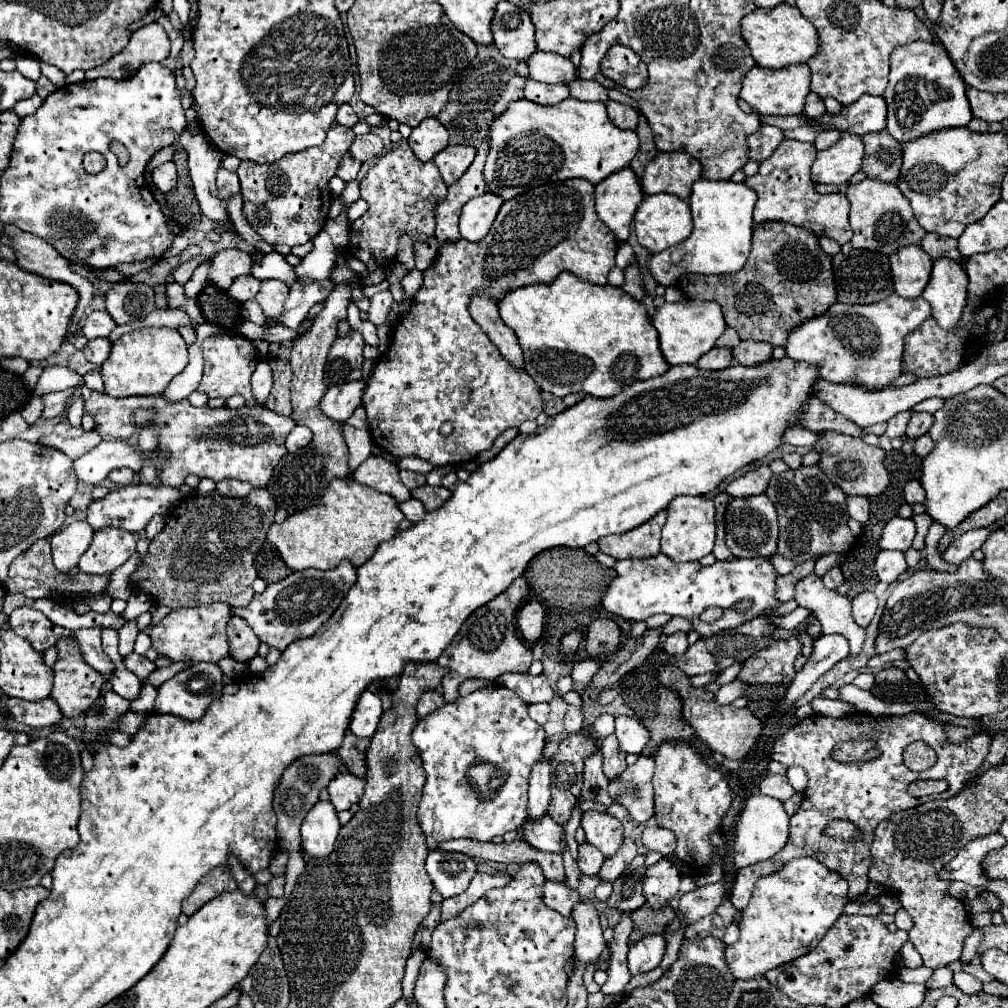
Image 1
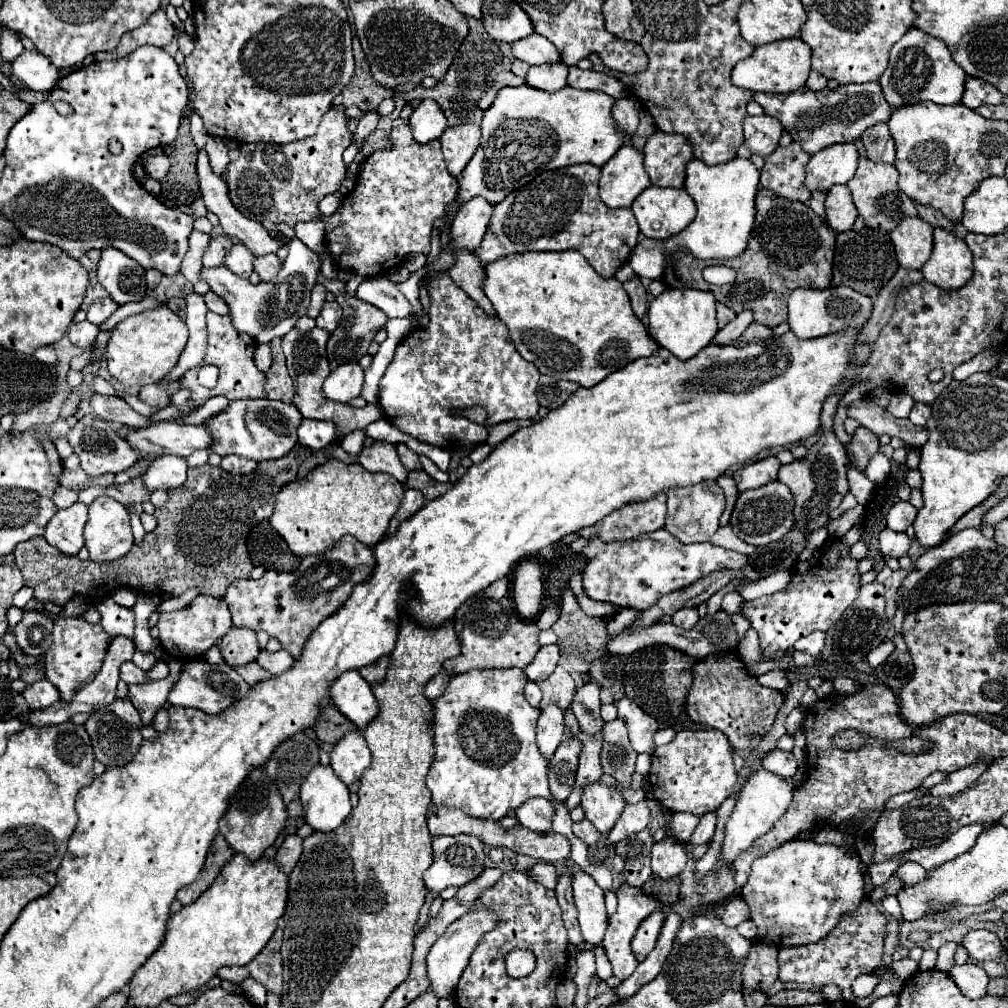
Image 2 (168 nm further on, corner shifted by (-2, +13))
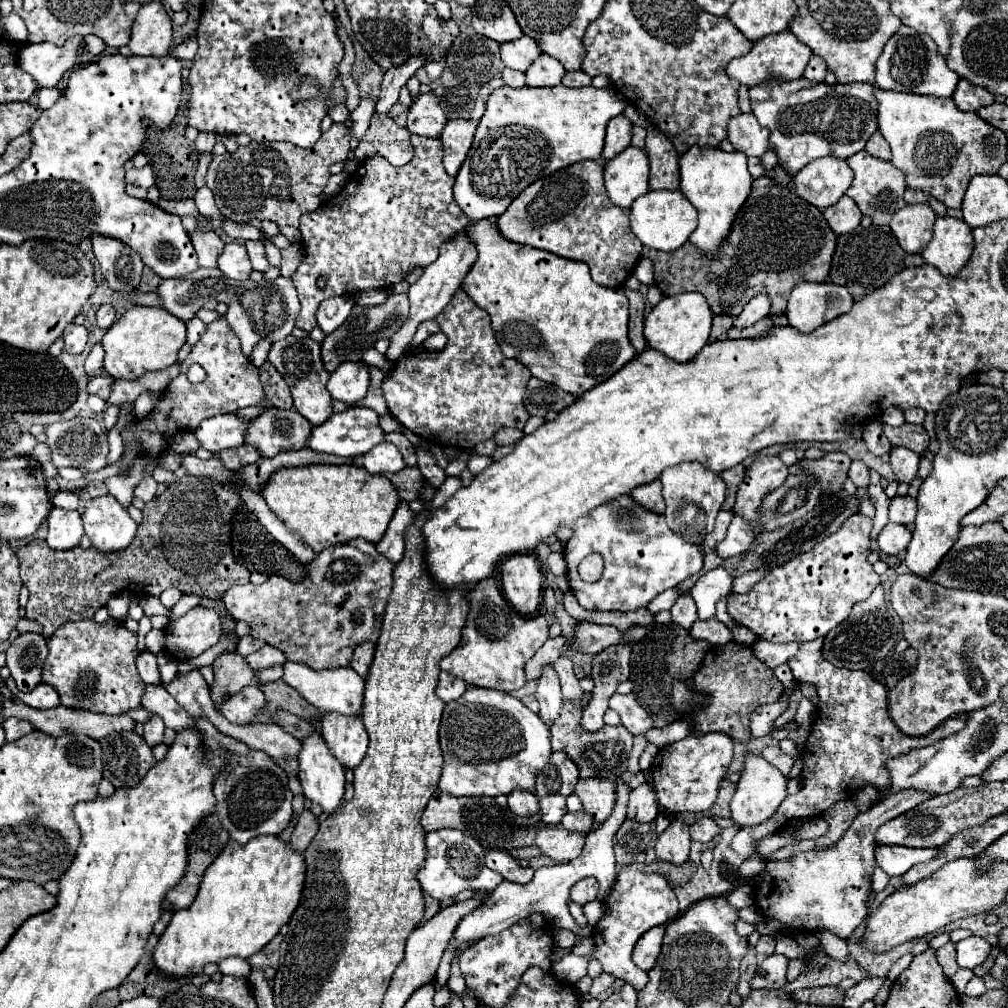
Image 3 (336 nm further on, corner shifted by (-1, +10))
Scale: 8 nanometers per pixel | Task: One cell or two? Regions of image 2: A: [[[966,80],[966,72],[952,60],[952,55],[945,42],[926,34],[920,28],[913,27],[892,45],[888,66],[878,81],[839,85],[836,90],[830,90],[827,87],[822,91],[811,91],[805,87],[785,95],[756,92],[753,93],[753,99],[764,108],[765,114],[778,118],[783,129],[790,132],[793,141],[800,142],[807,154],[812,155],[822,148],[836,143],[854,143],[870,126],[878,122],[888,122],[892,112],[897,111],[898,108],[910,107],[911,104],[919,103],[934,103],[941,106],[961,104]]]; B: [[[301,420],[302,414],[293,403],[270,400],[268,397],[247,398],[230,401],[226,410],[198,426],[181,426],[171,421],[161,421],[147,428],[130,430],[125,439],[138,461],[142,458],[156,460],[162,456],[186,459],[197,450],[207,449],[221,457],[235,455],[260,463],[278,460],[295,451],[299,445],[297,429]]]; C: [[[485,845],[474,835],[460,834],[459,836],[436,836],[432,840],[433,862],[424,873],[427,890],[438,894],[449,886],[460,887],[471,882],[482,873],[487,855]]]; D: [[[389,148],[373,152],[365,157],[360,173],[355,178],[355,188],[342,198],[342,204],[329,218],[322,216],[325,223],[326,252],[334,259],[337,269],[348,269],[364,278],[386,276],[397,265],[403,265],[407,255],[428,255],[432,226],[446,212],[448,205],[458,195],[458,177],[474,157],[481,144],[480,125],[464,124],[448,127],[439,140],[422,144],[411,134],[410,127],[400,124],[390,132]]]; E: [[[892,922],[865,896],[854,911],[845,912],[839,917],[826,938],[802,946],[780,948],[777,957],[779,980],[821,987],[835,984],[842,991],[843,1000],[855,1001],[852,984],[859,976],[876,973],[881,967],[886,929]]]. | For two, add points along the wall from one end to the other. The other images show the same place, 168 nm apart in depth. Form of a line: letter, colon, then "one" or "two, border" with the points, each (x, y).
A: two, border (876, 81), (879, 83), (885, 101), (893, 110)
B: two, border (203, 424), (210, 435), (208, 449)
C: one
D: two, border (439, 140), (445, 166), (451, 175), (457, 177)
E: one

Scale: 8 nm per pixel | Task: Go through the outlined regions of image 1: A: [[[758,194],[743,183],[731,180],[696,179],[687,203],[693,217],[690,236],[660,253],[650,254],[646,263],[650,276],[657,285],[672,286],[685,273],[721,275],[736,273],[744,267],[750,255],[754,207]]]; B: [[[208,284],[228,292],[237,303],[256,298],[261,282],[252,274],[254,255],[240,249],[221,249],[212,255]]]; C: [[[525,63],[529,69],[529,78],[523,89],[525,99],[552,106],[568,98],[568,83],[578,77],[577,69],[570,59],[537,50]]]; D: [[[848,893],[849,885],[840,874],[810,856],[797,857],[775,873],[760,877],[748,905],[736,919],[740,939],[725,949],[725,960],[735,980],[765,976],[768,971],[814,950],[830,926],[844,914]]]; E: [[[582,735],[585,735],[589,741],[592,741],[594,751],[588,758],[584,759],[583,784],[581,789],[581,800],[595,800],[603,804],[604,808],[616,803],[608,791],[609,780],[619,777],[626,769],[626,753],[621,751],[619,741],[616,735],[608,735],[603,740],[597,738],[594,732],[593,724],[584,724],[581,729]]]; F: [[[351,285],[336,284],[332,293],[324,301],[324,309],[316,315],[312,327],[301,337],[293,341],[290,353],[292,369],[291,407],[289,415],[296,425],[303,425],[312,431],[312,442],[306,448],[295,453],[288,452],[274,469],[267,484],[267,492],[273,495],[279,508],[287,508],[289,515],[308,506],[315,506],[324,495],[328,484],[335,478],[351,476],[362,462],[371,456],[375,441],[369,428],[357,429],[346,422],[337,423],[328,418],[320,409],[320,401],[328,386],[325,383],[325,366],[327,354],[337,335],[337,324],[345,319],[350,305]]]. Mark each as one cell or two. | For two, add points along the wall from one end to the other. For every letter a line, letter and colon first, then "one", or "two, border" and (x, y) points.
A: one
B: two, border (251, 273), (240, 275), (229, 286), (227, 291)
C: two, border (529, 78), (548, 83), (564, 82), (567, 84)
D: one
E: two, border (602, 740), (600, 742), (602, 772), (608, 780)
F: two, border (342, 423), (342, 435), (348, 449), (346, 464), (347, 468), (351, 471)

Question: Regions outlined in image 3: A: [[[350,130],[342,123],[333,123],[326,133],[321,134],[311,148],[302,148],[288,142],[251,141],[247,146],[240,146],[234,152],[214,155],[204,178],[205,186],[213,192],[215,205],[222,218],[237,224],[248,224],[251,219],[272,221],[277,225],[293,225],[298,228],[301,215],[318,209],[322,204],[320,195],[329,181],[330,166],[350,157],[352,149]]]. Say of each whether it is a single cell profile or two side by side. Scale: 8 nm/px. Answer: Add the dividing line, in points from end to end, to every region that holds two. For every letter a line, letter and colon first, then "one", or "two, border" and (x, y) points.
A: one

